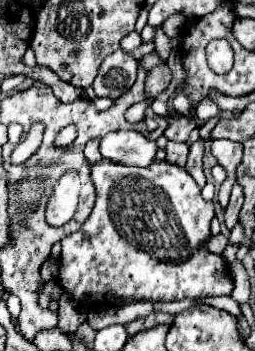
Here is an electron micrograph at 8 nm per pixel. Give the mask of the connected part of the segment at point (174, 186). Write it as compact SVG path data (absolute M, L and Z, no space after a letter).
M100 160L96 164L92 164L90 168L90 178L94 182L96 188L96 206L92 210L92 214L88 216L88 220L84 222L84 226L66 236L62 240L62 256L60 256L60 274L58 274L58 284L68 290L76 302L84 302L84 298L88 296L92 304L96 306L104 306L108 302L112 302L112 298L144 298L144 300L182 300L182 298L208 298L208 296L224 296L230 294L234 288L232 276L228 272L228 266L224 262L222 256L212 254L204 242L210 236L210 222L214 218L214 204L206 202L200 196L200 188L198 184L192 180L192 176L188 176L188 172L184 168L176 168L172 164L168 164L166 160L162 162L152 162L148 168L136 168L136 166L122 166L122 164L112 164L108 160Z

